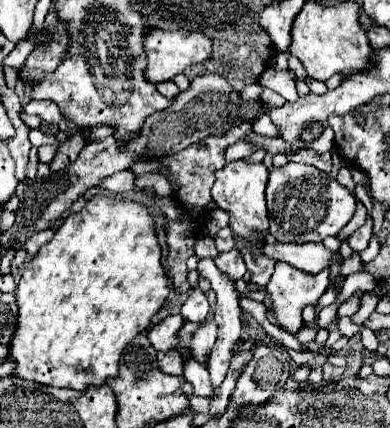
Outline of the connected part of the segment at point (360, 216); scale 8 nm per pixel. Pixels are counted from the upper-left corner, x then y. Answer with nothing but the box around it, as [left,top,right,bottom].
[338,201,366,239]

